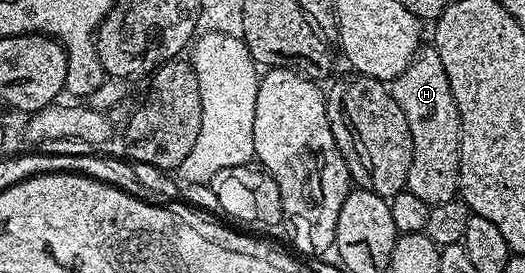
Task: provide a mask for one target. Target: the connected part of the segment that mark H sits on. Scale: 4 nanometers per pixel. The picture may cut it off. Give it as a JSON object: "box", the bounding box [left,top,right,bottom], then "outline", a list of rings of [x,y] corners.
{"box":[390,47,460,207],"outline":[[[435,47],[417,49],[406,71],[390,82],[390,88],[398,107],[402,107],[402,115],[406,115],[406,123],[410,123],[412,162],[406,188],[430,207],[457,200],[460,188],[460,116],[450,91],[450,79],[446,79],[442,59],[438,59]]]}

